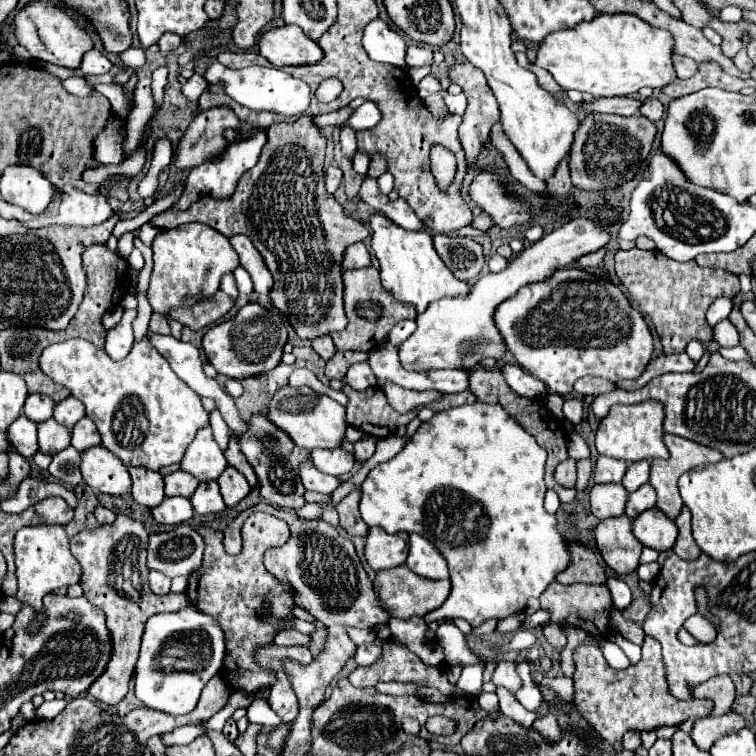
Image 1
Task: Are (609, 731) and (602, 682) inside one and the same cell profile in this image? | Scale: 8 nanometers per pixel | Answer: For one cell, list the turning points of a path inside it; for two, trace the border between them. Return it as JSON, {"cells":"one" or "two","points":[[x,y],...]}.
{"cells":"one","points":[[605,707]]}

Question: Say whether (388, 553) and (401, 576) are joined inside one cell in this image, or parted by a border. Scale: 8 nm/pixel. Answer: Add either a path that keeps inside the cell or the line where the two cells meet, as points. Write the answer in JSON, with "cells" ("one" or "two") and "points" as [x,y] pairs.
{"cells":"two","points":[[377,572],[380,572],[381,570],[388,570],[389,568],[396,568],[397,566],[401,566],[401,564],[406,564]]}

